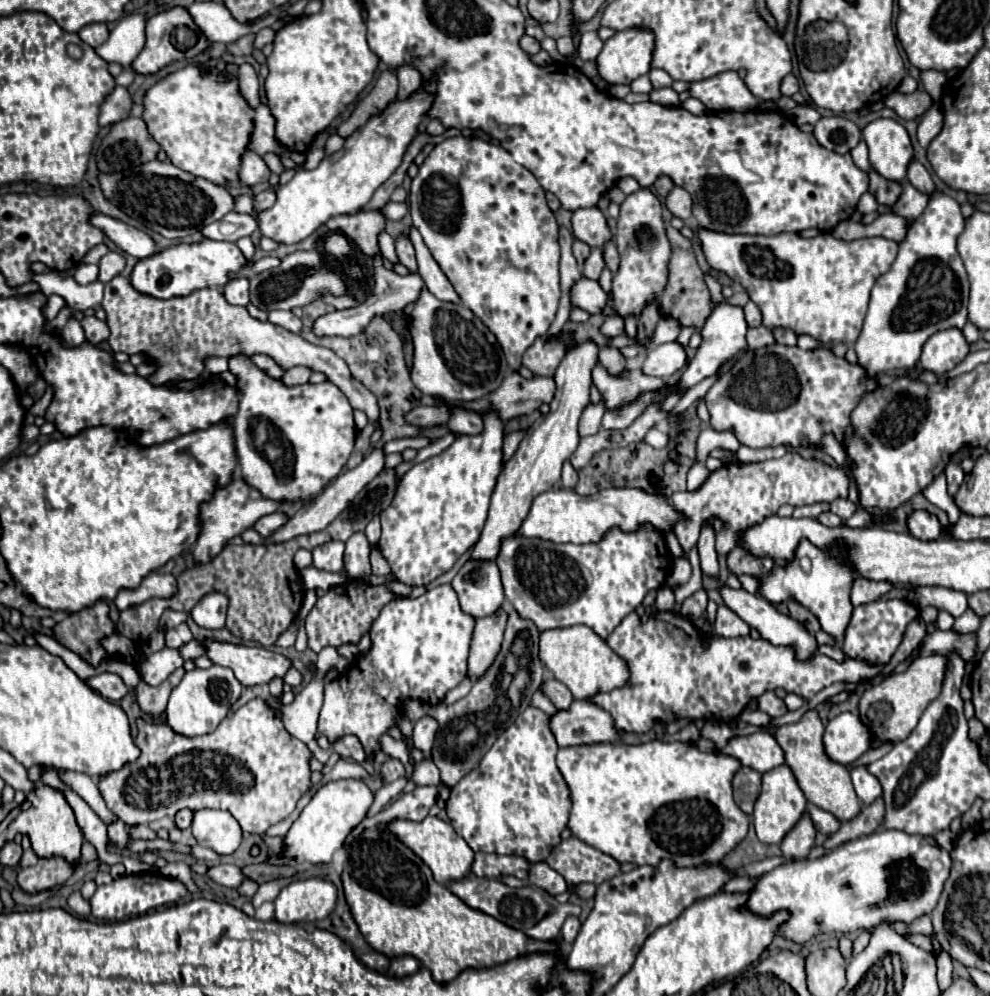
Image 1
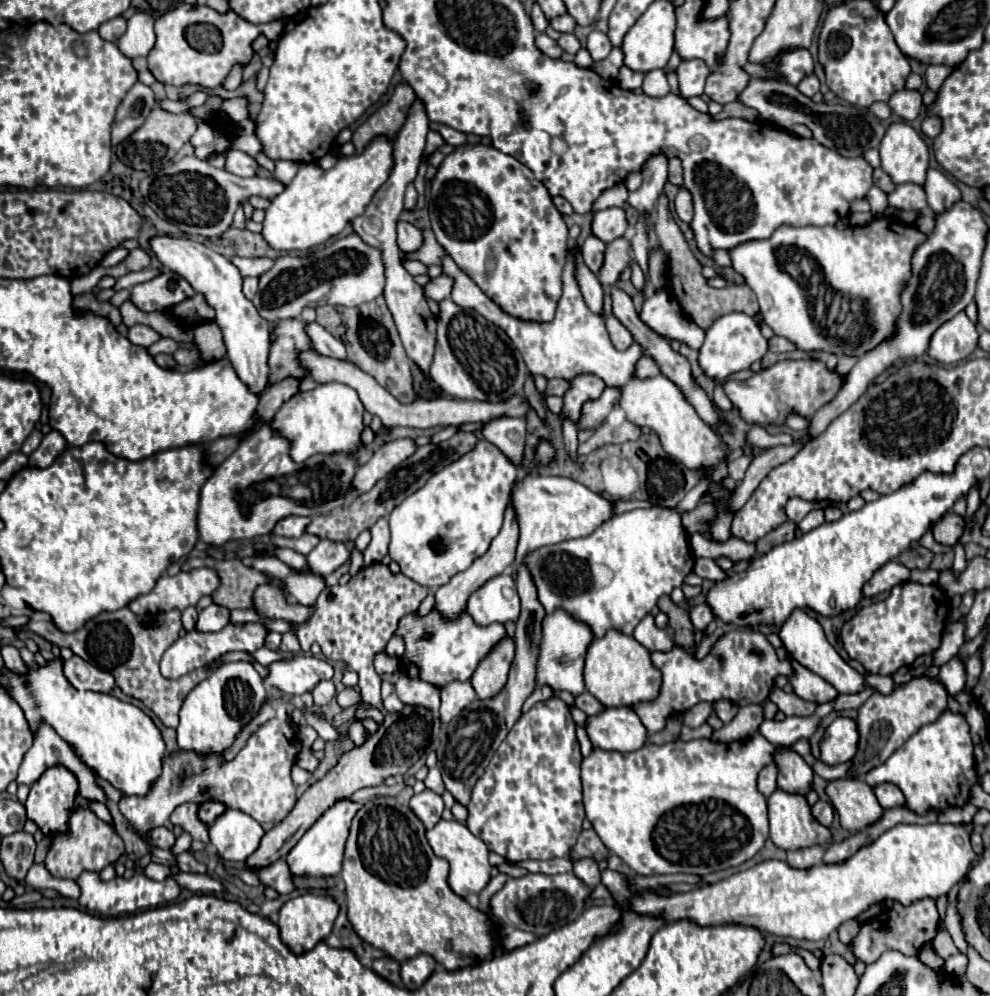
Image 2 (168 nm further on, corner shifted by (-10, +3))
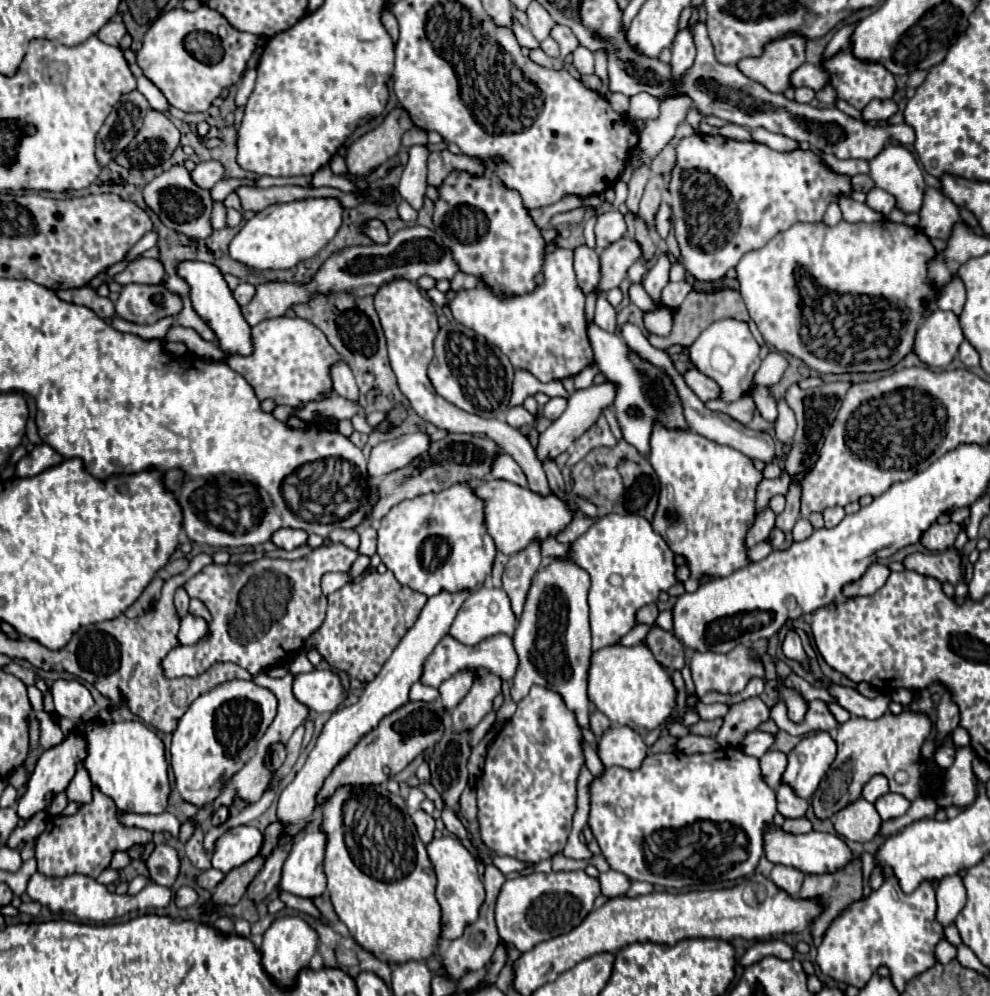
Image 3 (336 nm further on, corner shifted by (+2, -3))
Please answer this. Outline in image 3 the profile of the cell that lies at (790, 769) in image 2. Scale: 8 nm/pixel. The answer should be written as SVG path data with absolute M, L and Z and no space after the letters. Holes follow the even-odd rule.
M784 784L778 786L776 800L778 800L778 812L784 818L804 818L806 816L808 802L802 798L796 798L796 794L792 794L792 790L788 790L788 786L784 786Z

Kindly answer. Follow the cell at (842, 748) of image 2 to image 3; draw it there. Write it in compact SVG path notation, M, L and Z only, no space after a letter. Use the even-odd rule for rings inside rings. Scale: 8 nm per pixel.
M810 734L788 754L782 784L788 784L798 798L808 800L836 756L836 742L830 734Z

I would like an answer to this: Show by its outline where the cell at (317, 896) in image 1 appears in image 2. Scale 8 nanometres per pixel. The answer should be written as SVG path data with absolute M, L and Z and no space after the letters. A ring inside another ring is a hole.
M300 894L296 898L290 898L282 908L280 908L280 934L282 940L288 944L288 948L292 948L292 952L306 952L308 948L314 948L320 940L324 940L330 930L332 924L338 916L338 902L332 896L324 896L324 894Z

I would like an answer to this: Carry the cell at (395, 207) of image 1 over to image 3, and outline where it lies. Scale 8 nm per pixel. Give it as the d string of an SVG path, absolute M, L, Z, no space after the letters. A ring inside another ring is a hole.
M412 146L408 152L408 164L404 168L402 180L398 184L398 194L414 208L420 210L424 206L426 194L426 146Z

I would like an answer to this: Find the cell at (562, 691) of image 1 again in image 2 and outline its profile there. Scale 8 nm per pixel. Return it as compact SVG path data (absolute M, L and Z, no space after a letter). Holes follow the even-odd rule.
M582 692L582 694L574 696L574 702L576 702L576 706L578 706L580 710L584 710L588 716L592 716L592 714L600 712L600 708L604 708L590 692Z

